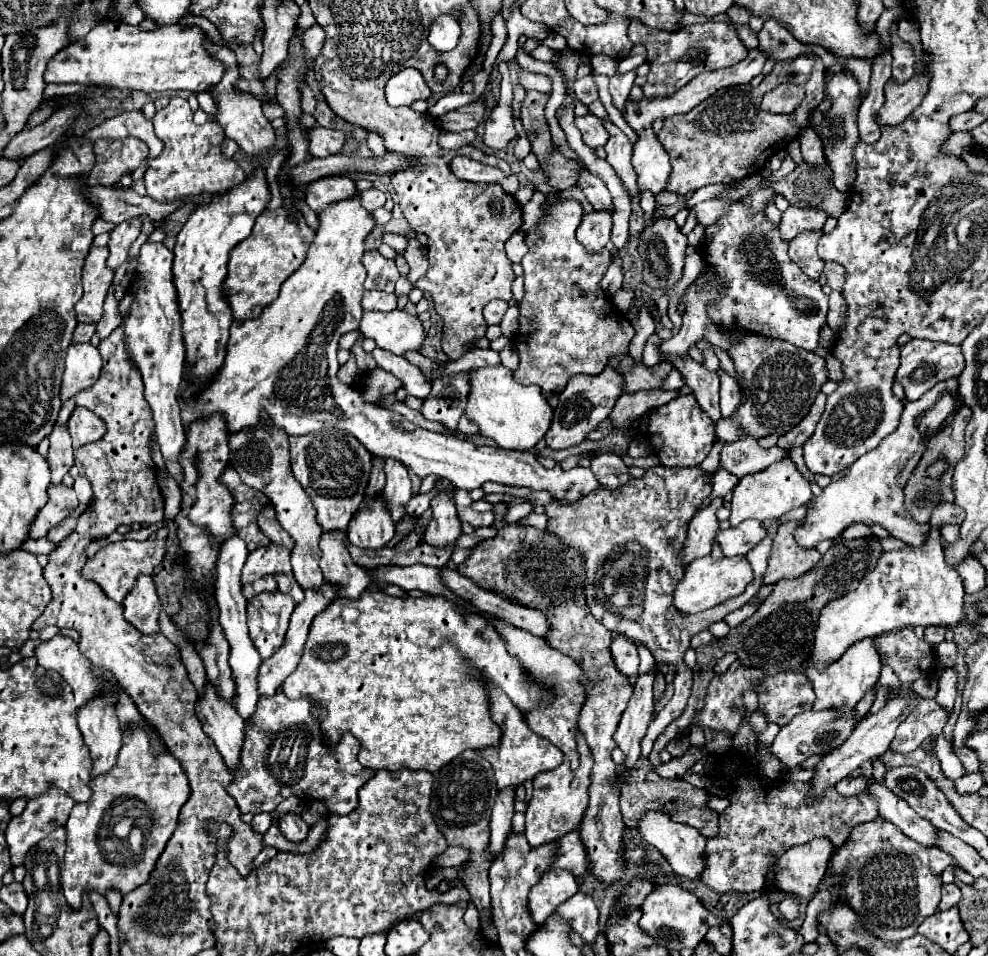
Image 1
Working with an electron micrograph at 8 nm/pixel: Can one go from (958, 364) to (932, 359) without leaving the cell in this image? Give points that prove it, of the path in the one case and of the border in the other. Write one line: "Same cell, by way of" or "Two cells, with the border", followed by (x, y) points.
Same cell, by way of (948, 349)

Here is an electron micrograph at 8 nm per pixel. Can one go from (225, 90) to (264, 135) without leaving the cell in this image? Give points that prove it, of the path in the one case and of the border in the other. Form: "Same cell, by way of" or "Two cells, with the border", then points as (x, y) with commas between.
Same cell, by way of (262, 138)

